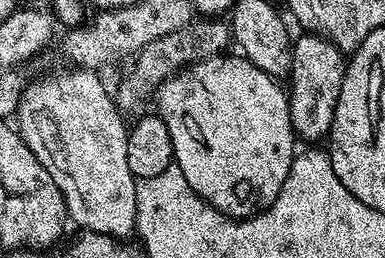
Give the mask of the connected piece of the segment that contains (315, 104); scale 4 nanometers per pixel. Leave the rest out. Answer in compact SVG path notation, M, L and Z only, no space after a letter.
M304 32L294 38L291 46L291 71L289 82L289 100L291 102L291 126L295 128L296 138L300 142L319 143L319 140L326 138L331 132L333 115L337 111L337 99L341 95L341 83L347 74L347 61L344 50L338 49L329 39L318 37L315 33Z

